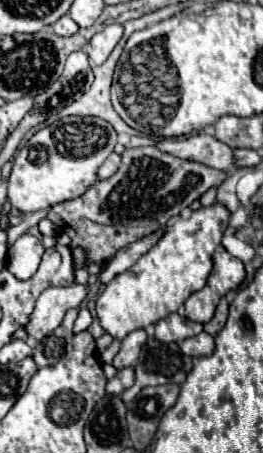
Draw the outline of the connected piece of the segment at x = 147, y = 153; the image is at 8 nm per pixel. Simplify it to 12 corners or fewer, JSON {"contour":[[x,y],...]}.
{"contour":[[155,146],[47,218],[87,262],[165,226],[225,172]]}

